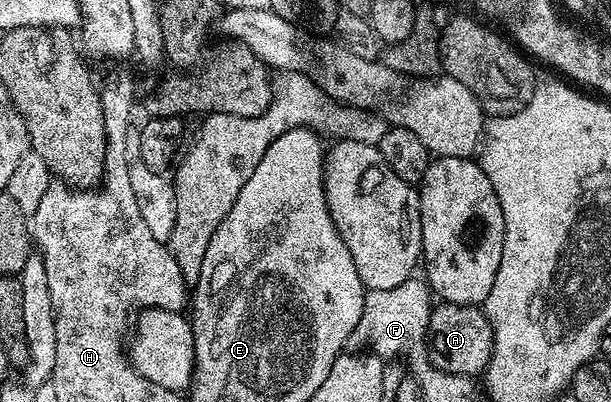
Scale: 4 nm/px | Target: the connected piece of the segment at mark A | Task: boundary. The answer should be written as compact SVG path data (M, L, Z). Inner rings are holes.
M440 302L435 305L428 323L428 359L438 370L455 376L476 378L488 367L494 350L494 330L483 307L475 304L450 304Z

